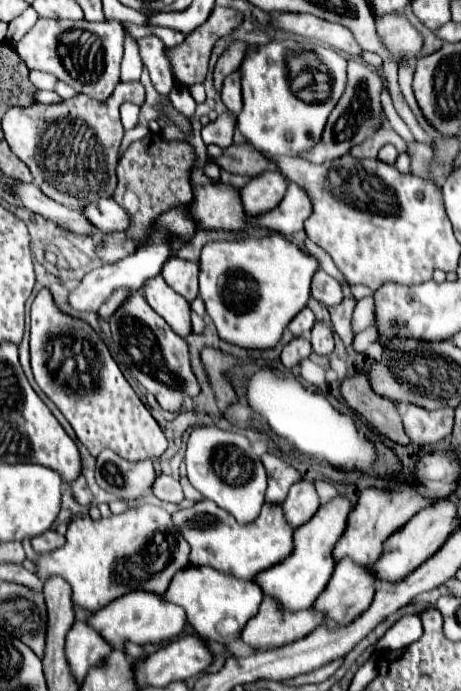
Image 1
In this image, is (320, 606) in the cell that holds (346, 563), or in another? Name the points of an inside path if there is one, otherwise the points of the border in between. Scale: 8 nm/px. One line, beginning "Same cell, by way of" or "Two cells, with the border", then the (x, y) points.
Same cell, by way of (334, 585)

